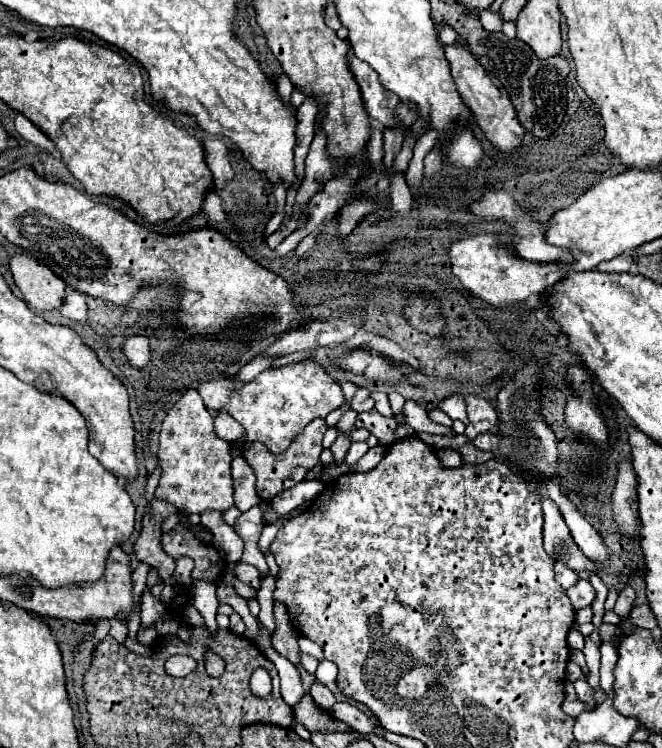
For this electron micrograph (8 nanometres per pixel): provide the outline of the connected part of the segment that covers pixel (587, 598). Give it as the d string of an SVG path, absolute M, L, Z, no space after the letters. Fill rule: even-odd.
M578 580L572 588L566 590L566 594L568 594L568 598L570 598L570 602L574 604L576 610L580 610L584 606L590 606L596 598L596 592L594 592L594 588L588 580Z

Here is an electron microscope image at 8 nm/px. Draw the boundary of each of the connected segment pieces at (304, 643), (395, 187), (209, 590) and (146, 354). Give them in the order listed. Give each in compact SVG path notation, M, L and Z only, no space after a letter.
M298 636L298 644L300 644L300 652L310 654L310 656L314 656L316 660L324 660L324 652L322 652L322 648L320 648L316 642L312 642L312 640L304 638L304 636Z
M402 174L392 176L390 200L392 200L392 208L396 212L400 212L400 214L410 212L410 208L412 208L412 194L410 194L410 188L408 188L408 184L406 184Z
M194 582L192 584L192 590L190 590L190 600L194 604L194 608L202 614L206 626L210 632L216 632L218 630L218 624L216 624L216 612L218 612L218 598L216 598L216 584L212 582Z
M128 336L124 342L124 354L130 364L136 368L144 368L150 362L150 340L146 336Z

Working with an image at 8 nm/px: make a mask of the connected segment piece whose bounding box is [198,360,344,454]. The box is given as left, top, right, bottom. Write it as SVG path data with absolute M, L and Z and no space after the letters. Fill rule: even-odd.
M310 360L268 368L236 392L228 390L228 378L204 382L198 392L208 408L226 408L226 412L230 412L236 422L244 426L244 442L262 442L272 454L282 454L306 424L314 418L324 418L344 402L342 386Z

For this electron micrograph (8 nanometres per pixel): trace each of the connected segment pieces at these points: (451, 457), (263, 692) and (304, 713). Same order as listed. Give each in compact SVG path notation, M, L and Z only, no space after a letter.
M438 448L434 452L438 456L442 468L460 468L462 466L462 456L460 456L458 450L454 450L454 448Z
M258 668L252 678L250 678L250 686L252 686L252 692L258 694L258 696L268 696L268 692L272 690L272 682L270 682L270 676L264 668Z
M306 694L302 698L300 704L294 706L294 718L298 722L302 722L306 726L306 730L314 732L314 730L328 730L328 732L346 732L348 726L344 722L338 722L336 718L332 718L326 712L320 712L320 708L316 706L316 702L312 700L310 694Z

